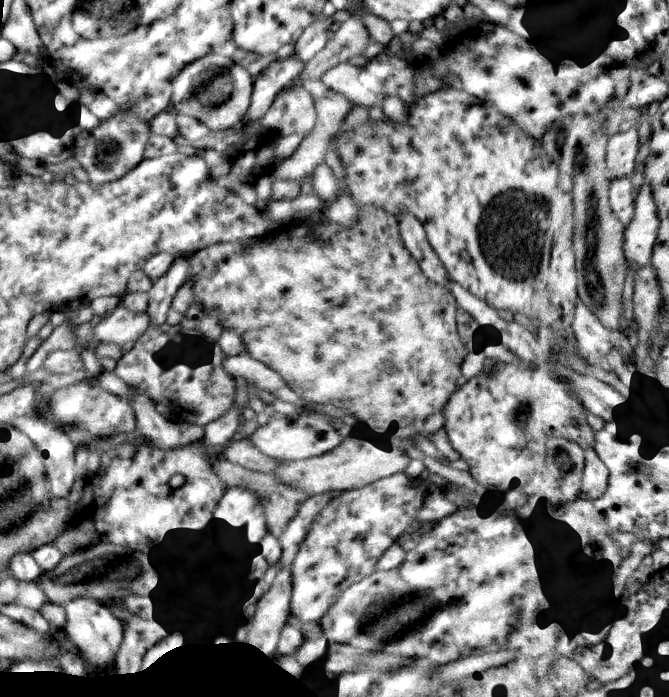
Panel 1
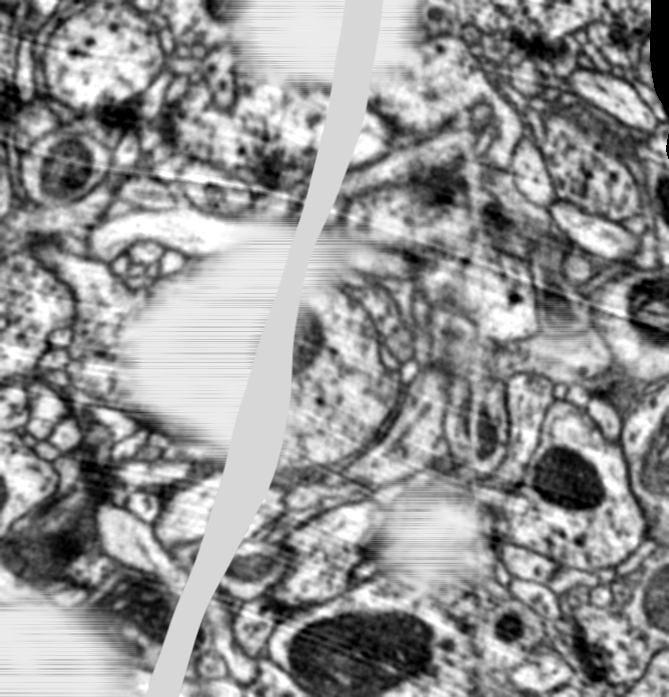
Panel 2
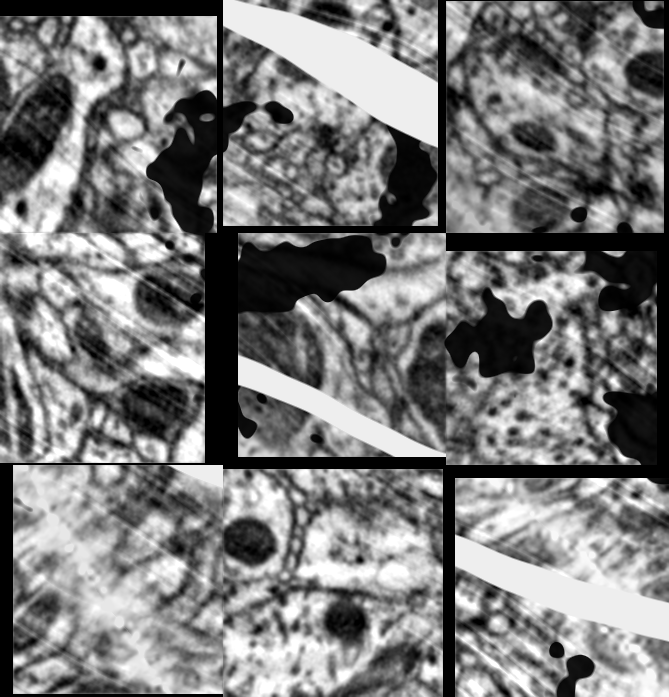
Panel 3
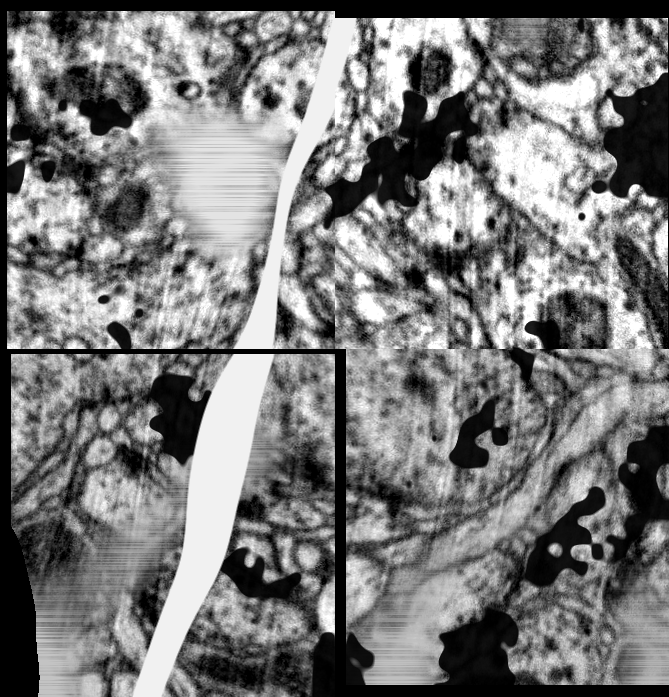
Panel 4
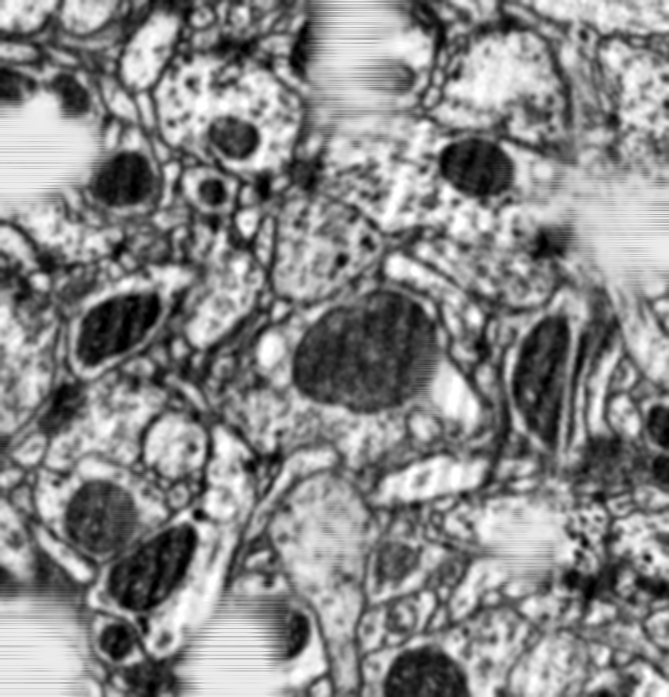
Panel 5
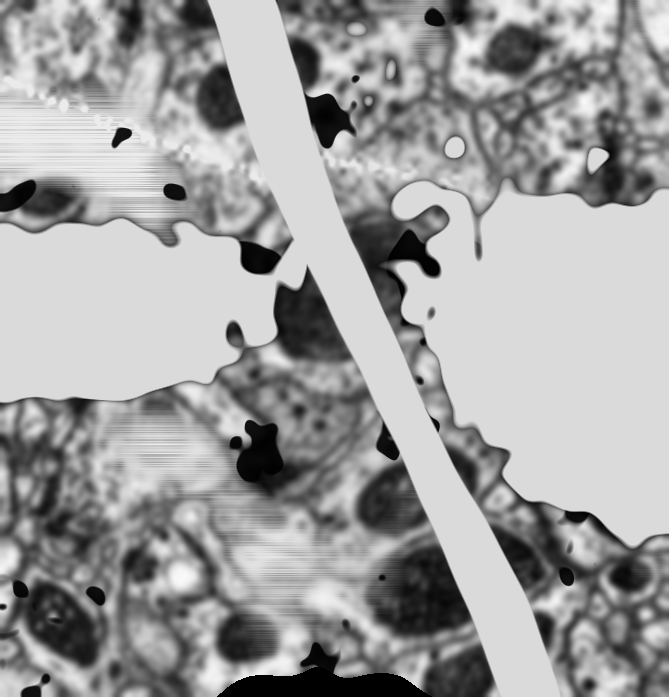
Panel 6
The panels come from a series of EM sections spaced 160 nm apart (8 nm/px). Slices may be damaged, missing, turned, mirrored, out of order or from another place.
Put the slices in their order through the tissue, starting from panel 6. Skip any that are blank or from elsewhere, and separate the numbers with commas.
6, 5, 3, 2, 4, 1

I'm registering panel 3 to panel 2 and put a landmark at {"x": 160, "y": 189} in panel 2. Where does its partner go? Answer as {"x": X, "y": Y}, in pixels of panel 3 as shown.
{"x": 634, "y": 488}

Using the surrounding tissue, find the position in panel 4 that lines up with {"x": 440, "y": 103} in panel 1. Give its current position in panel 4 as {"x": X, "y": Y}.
{"x": 479, "y": 212}

